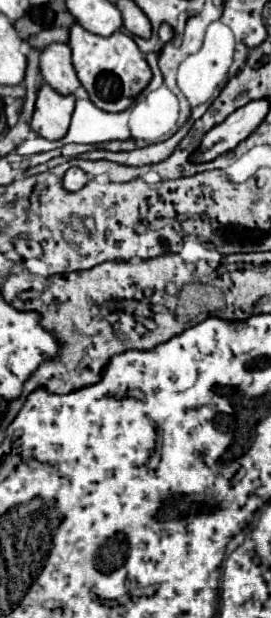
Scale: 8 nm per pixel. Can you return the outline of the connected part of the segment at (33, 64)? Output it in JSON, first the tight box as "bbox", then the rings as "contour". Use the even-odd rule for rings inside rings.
{"bbox":[21,49,43,123],"contour":[[[31,49],[27,53],[27,73],[25,73],[23,83],[25,83],[25,89],[27,89],[27,95],[25,95],[25,105],[23,105],[21,119],[25,123],[29,123],[31,115],[33,115],[33,105],[35,105],[37,91],[43,85],[43,77],[41,77],[41,71],[39,71],[39,51],[35,51],[35,49]]]}

